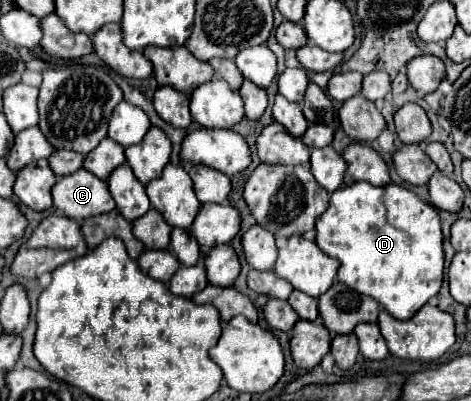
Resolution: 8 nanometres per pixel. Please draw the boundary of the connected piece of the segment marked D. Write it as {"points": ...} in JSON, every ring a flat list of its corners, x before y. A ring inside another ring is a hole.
{"points":[[355,182,339,188,315,228,319,248,341,262,337,278,361,294,371,294,395,318,411,318,441,288,445,254,439,212,403,186,375,188]]}

